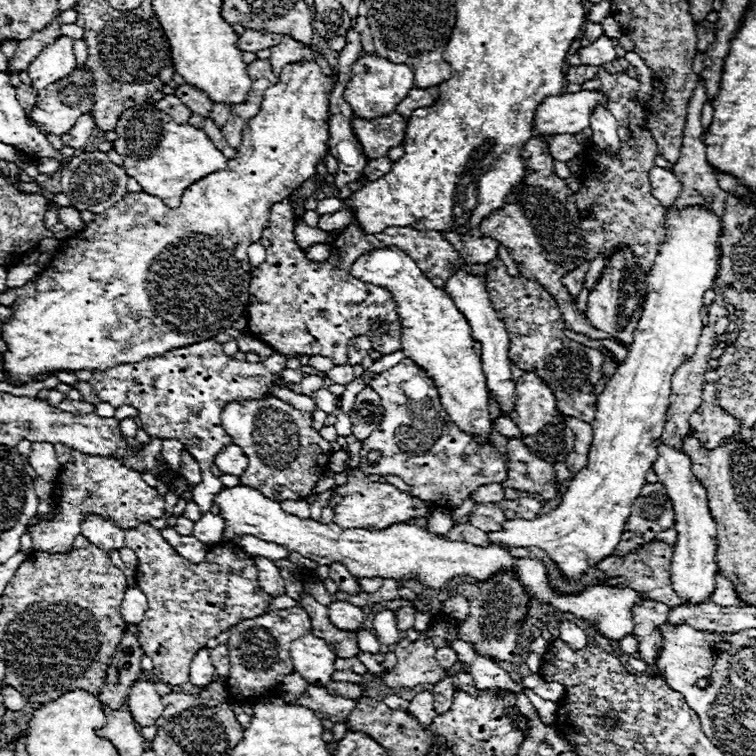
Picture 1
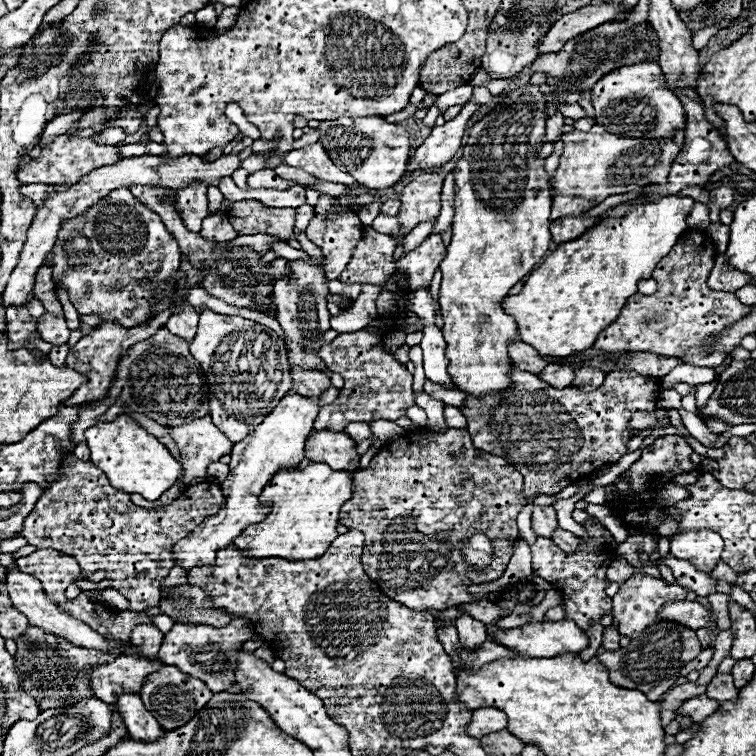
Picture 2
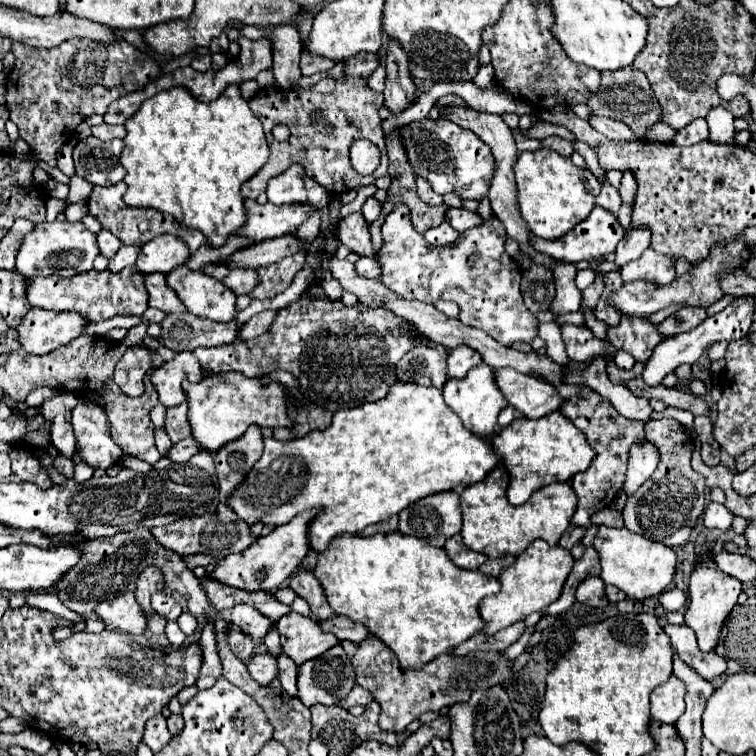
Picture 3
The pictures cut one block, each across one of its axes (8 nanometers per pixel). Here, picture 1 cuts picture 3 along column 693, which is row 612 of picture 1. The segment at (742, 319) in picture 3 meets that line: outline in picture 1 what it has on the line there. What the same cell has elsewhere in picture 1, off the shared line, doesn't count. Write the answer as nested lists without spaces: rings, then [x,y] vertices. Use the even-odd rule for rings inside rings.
[[[332,602],[328,606],[330,610],[330,620],[338,626],[338,628],[352,628],[358,630],[364,624],[364,612],[362,608],[350,604],[350,602]]]

